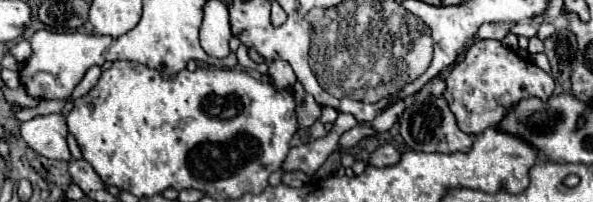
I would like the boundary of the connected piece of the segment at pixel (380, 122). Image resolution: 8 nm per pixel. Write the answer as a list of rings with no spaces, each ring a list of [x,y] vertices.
[[[396,101],[396,103],[392,103],[390,107],[386,107],[374,121],[372,121],[372,127],[376,129],[376,131],[388,131],[394,123],[396,123],[396,119],[404,113],[404,109],[406,109],[406,105],[404,105],[404,101]]]

